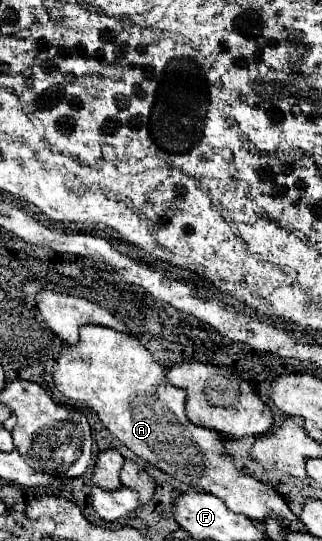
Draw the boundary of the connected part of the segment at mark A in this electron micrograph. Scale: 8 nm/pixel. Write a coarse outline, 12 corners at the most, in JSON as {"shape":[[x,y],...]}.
{"shape":[[80,327],[52,377],[130,451],[234,513],[298,521],[136,335]]}

